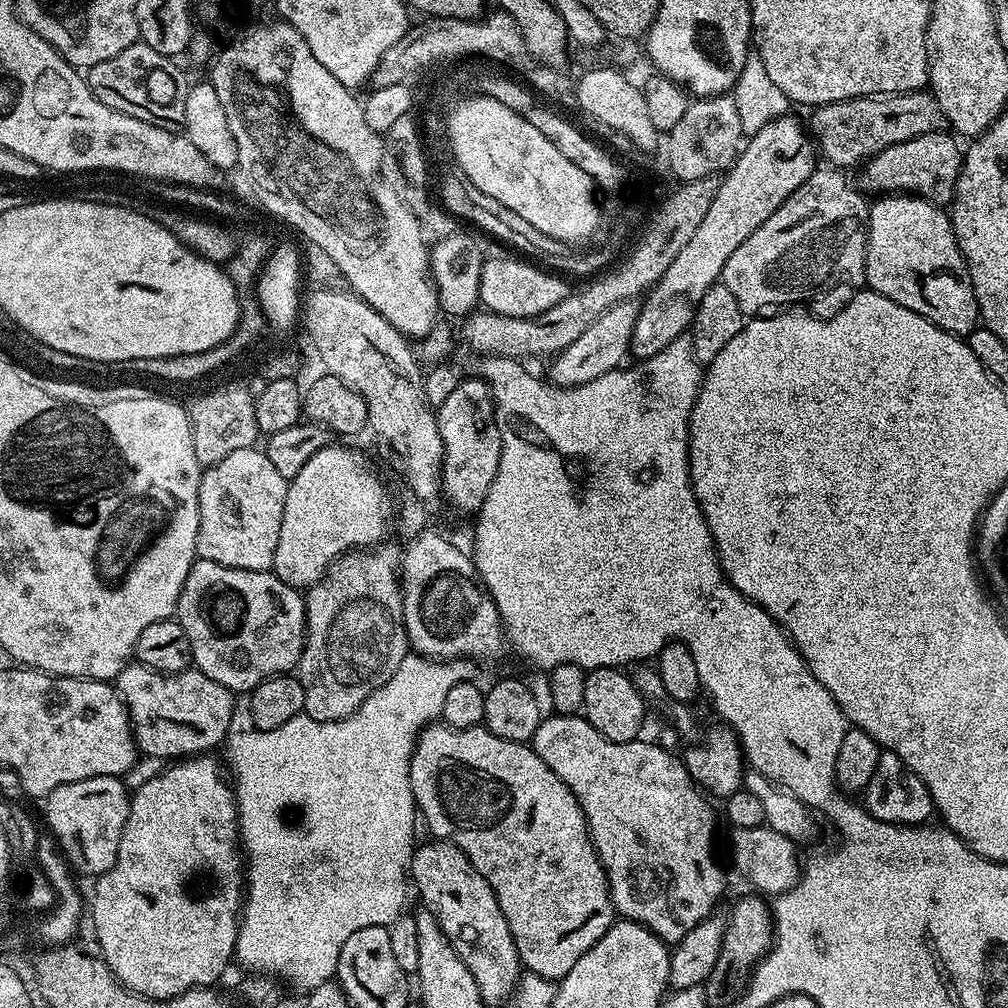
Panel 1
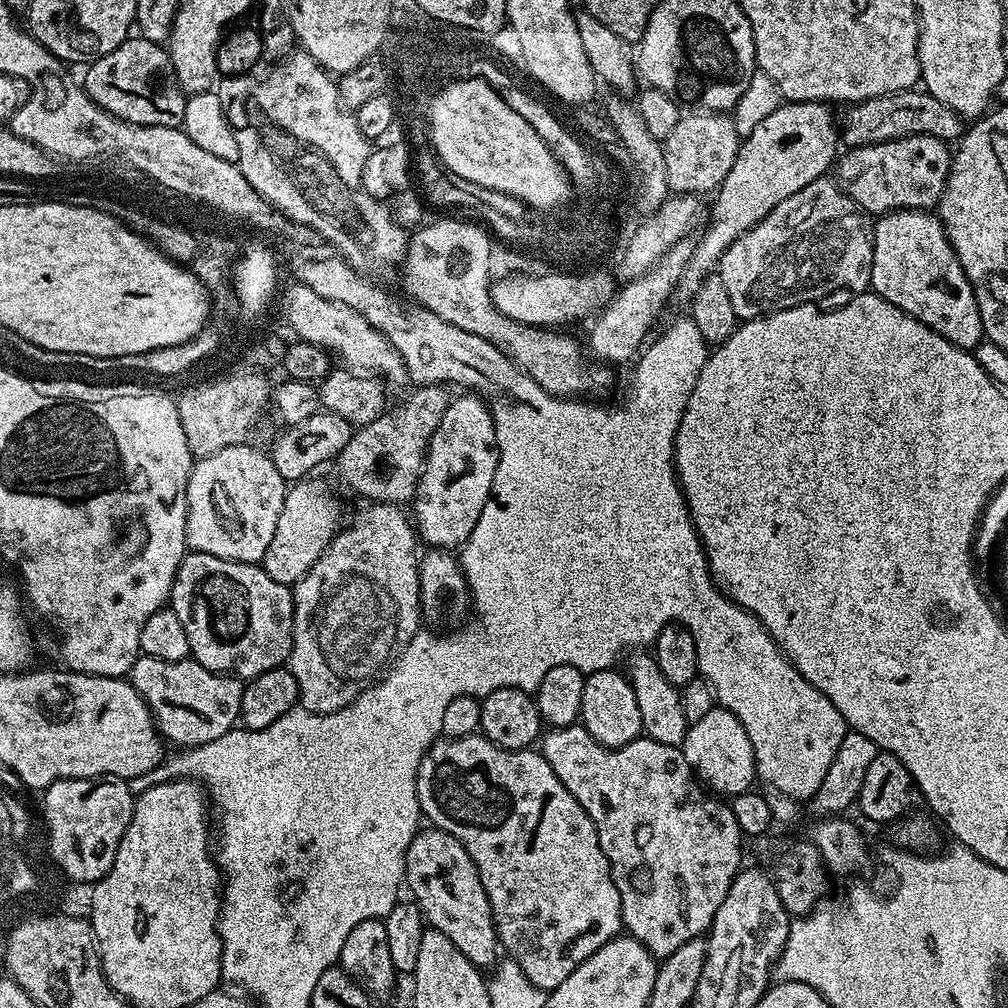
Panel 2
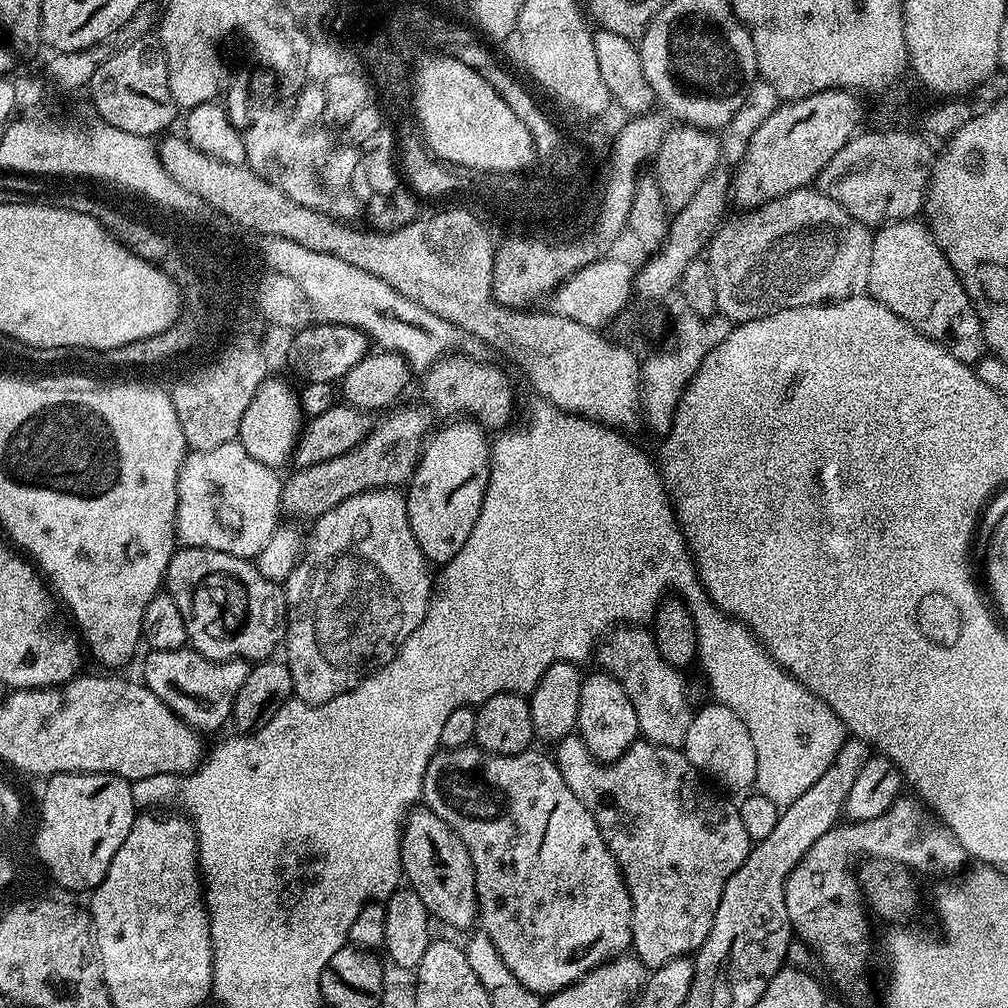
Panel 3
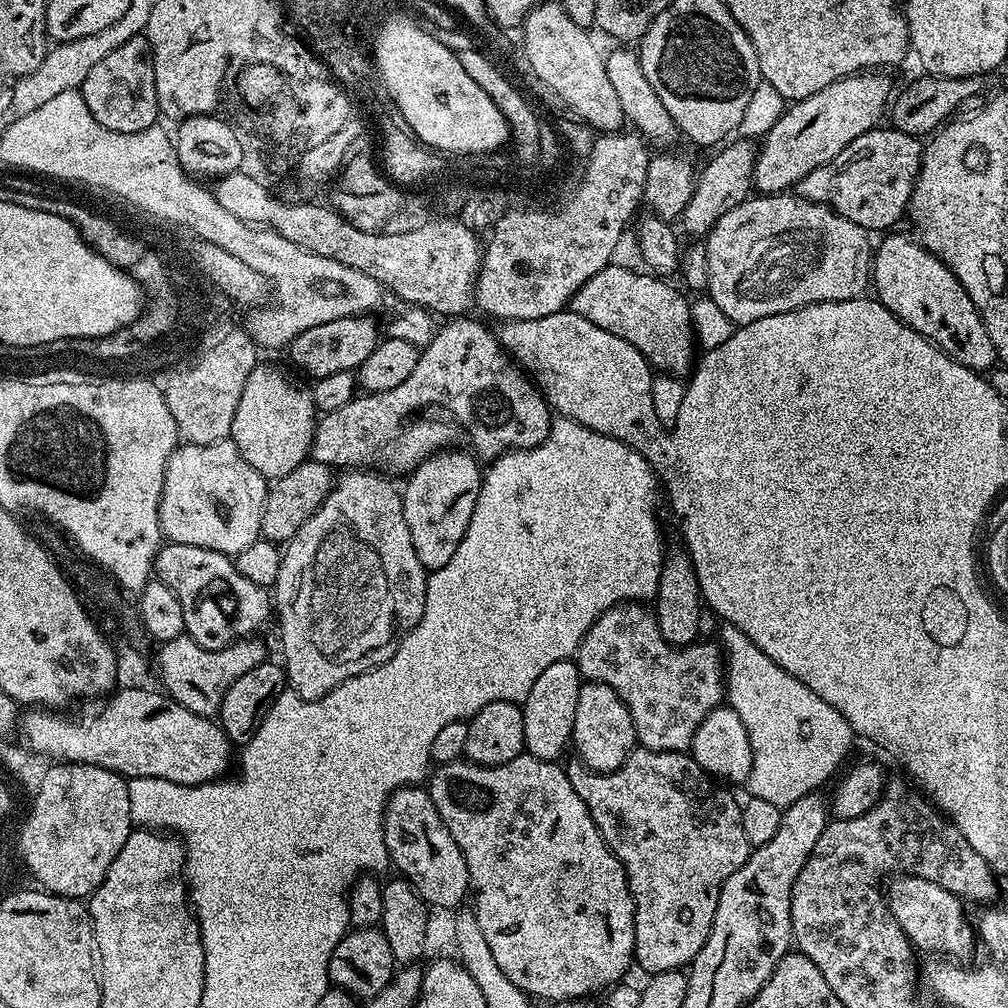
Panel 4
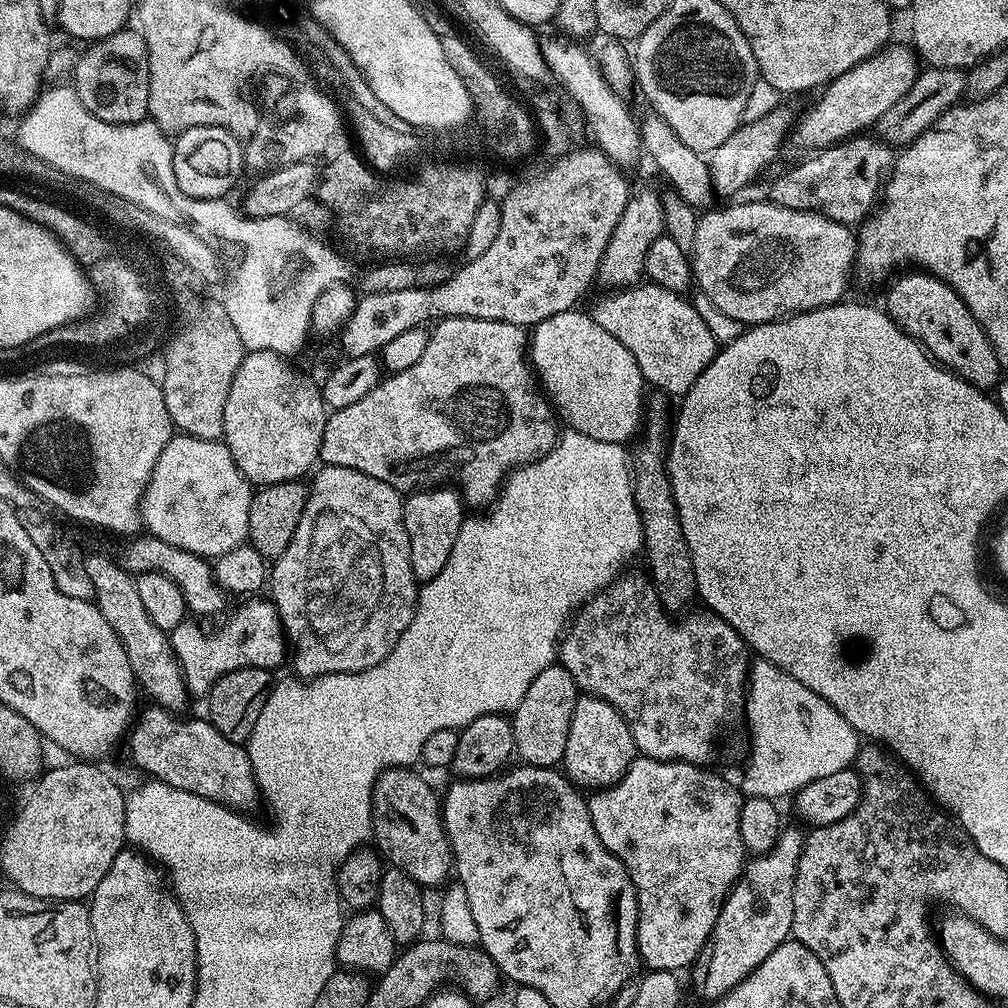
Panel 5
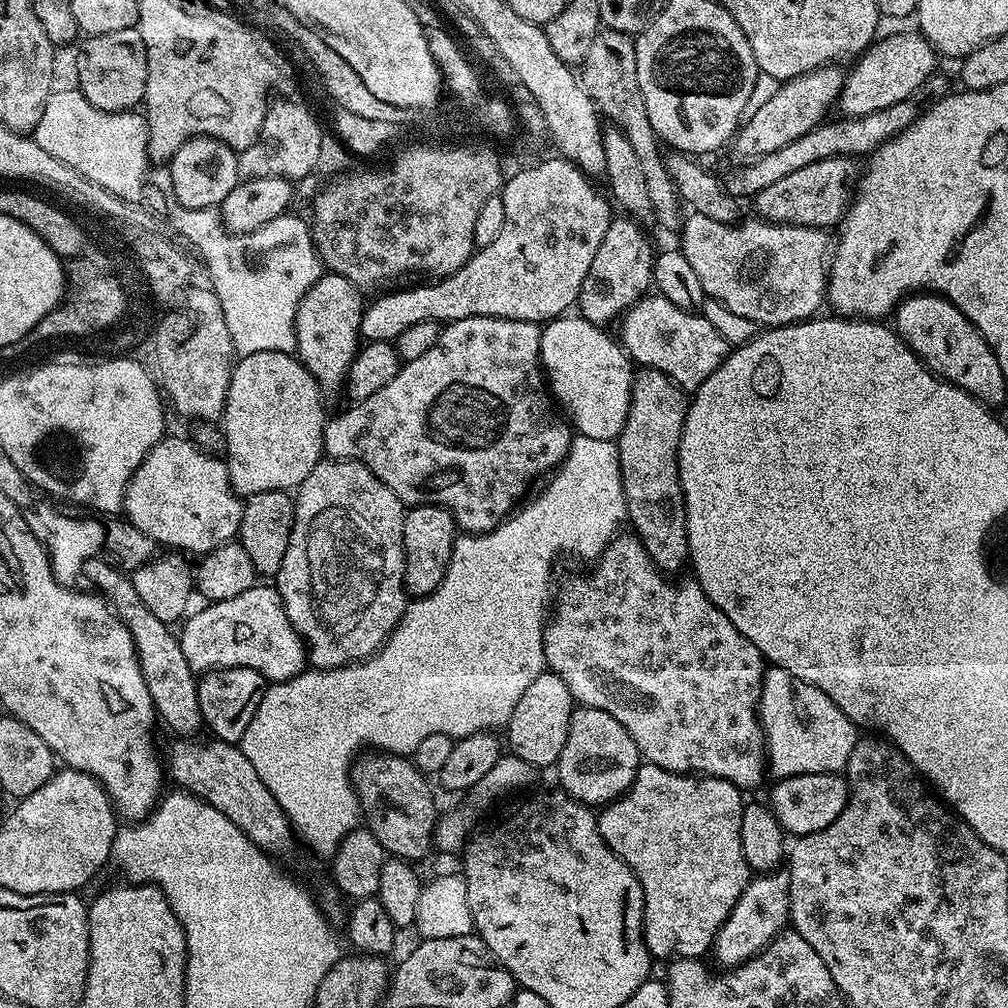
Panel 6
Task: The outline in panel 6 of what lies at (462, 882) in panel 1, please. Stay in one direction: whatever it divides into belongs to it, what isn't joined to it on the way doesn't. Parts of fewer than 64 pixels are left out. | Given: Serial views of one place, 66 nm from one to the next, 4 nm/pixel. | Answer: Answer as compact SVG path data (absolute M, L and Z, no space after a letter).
M368 750L353 763L352 787L356 789L357 801L362 805L362 812L368 815L366 827L375 834L378 842L382 842L385 853L389 857L409 862L424 860L434 852L433 832L436 829L438 811L436 800L432 797L432 788L427 784L425 773L419 772L411 759L406 756L395 756L392 752Z

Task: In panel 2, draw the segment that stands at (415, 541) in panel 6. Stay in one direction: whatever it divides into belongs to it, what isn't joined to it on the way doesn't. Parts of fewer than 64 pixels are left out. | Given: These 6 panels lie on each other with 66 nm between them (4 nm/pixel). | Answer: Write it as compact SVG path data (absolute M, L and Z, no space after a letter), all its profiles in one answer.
M460 394L452 398L448 409L442 414L438 428L434 430L432 440L428 444L424 458L423 472L416 488L414 505L414 528L419 539L428 543L432 550L456 550L474 534L474 526L478 526L478 518L482 514L482 506L490 498L490 490L494 482L494 470L498 470L498 446L496 445L496 431L492 421L489 405L484 404L476 394Z

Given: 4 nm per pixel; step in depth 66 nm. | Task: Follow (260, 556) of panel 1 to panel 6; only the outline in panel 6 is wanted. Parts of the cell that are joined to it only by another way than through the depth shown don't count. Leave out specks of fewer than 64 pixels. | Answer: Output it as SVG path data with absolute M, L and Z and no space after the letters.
M168 434L149 450L128 483L122 512L165 549L207 554L237 535L244 504L231 486L225 461L188 440Z

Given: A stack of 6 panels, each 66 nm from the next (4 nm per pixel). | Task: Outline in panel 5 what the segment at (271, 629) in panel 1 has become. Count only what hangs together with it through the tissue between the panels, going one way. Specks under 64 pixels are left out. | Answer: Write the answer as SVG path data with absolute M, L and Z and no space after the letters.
M147 534L137 535L131 544L132 549L118 560L125 571L131 574L157 572L173 580L182 590L188 611L193 617L212 616L223 610L226 593L217 584L213 565L205 557L190 554L178 546L170 546L170 542L162 542L162 538Z

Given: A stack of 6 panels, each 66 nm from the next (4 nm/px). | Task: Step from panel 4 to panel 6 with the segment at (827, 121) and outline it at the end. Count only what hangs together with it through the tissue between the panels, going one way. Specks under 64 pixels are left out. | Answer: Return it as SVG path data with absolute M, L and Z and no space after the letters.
M919 31L892 32L889 36L881 35L871 46L861 52L856 64L845 75L844 85L840 91L838 108L845 117L874 114L874 110L882 110L886 106L894 106L902 102L902 98L910 98L914 90L922 86L937 71L938 53L932 43L921 36Z

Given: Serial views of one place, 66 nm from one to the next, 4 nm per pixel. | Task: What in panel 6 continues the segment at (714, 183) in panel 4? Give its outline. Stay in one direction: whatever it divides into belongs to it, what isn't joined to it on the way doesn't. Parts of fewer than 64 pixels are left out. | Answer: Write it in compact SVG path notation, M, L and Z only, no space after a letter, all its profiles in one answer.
M835 63L826 64L822 68L815 68L813 72L783 81L774 98L770 98L766 106L761 106L755 112L754 118L741 123L734 137L737 154L744 156L740 158L755 158L770 154L774 150L782 150L786 142L794 142L794 138L802 138L802 134L825 123L829 115L827 112L839 101L846 75L845 69L836 67L840 66Z

